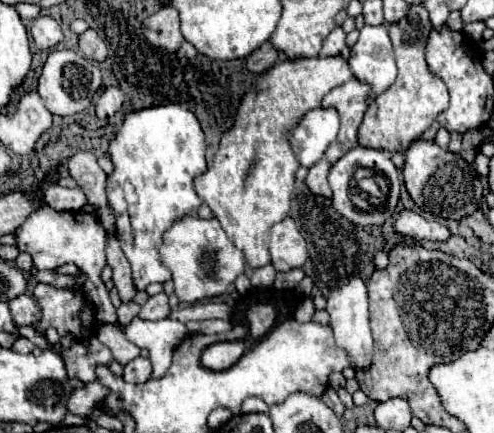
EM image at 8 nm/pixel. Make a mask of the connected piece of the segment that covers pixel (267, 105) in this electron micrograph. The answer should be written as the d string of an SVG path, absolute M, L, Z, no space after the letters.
M342 55L278 61L264 75L260 75L258 81L244 95L244 99L238 107L234 127L222 135L220 147L218 147L216 157L214 157L214 165L208 167L206 173L202 173L194 179L196 193L200 195L202 201L206 201L210 205L214 217L220 221L220 225L224 227L224 231L232 239L232 243L244 253L246 263L252 269L258 269L258 267L264 267L270 263L270 253L268 253L270 227L276 225L278 221L282 221L290 211L294 175L300 167L300 163L292 151L292 145L290 145L292 129L302 121L302 117L308 111L320 107L322 97L332 87L346 83L352 77L354 77L352 69L348 67L348 61Z

